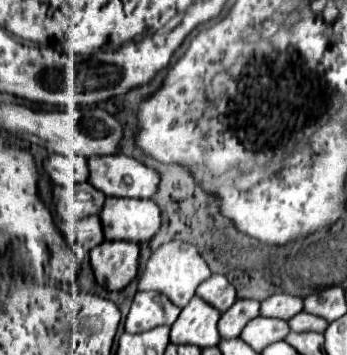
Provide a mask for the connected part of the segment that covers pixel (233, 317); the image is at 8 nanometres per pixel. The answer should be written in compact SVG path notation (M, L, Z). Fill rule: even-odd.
M237 300L227 312L221 314L217 328L221 338L237 338L243 326L259 316L259 302L257 300Z

